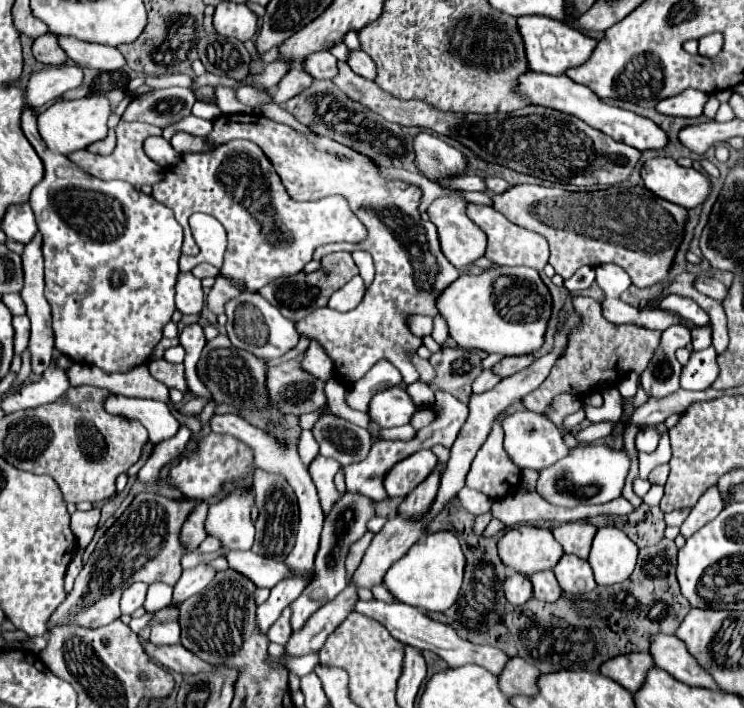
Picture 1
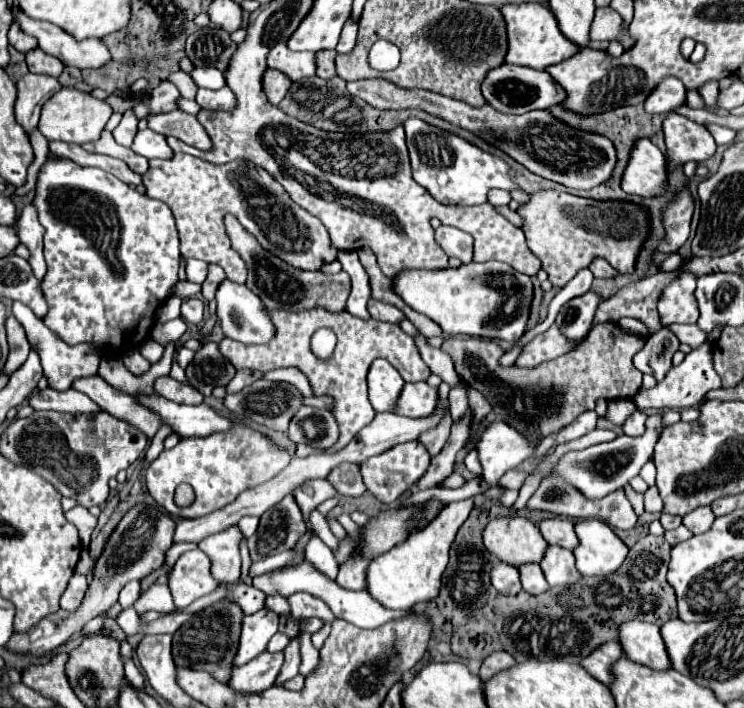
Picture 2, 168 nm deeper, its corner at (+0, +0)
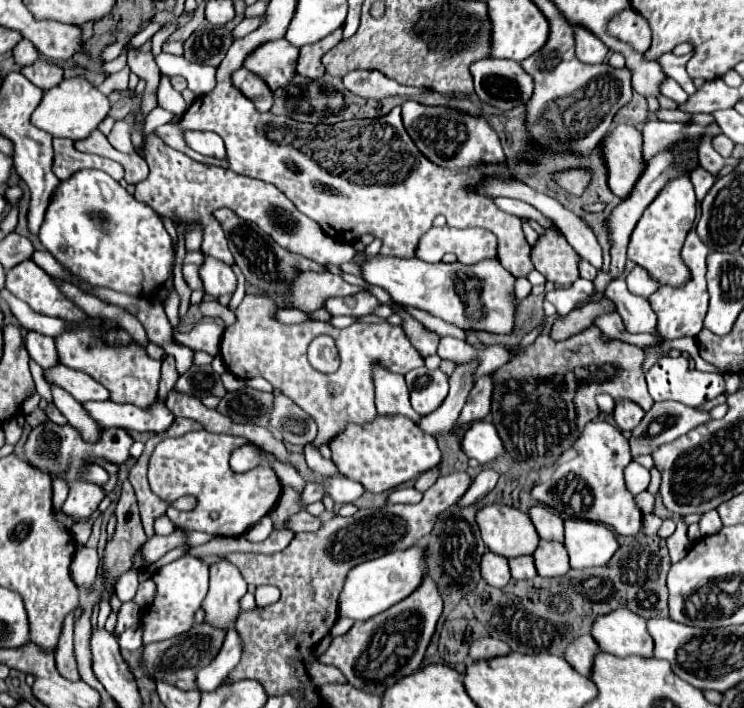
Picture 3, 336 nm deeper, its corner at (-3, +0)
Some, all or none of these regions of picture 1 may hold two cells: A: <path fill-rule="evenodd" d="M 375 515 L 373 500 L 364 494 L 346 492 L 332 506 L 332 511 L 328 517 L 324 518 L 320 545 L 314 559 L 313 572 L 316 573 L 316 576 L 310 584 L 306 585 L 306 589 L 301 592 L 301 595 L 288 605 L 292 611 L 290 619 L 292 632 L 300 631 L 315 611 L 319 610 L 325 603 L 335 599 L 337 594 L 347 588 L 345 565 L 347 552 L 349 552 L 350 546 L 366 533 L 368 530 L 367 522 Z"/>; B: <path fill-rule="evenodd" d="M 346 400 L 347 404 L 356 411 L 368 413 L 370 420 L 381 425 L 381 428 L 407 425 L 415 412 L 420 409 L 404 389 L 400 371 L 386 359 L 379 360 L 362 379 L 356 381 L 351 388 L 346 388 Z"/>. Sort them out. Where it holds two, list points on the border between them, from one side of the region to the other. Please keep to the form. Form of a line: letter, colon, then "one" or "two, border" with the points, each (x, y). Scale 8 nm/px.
A: one
B: two, border (402, 385), (390, 386), (377, 392), (369, 401), (368, 412)

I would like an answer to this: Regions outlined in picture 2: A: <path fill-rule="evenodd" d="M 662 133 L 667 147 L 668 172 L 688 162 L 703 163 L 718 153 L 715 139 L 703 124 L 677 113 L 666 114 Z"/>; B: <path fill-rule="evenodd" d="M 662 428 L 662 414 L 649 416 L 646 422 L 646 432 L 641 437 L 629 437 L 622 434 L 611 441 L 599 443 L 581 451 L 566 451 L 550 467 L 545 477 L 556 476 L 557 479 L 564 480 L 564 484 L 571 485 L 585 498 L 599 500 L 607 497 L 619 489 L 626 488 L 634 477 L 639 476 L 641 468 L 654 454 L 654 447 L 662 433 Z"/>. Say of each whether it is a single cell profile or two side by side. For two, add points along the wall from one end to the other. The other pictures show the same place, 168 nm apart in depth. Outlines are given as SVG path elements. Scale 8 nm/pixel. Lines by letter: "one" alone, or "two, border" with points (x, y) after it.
A: one
B: one

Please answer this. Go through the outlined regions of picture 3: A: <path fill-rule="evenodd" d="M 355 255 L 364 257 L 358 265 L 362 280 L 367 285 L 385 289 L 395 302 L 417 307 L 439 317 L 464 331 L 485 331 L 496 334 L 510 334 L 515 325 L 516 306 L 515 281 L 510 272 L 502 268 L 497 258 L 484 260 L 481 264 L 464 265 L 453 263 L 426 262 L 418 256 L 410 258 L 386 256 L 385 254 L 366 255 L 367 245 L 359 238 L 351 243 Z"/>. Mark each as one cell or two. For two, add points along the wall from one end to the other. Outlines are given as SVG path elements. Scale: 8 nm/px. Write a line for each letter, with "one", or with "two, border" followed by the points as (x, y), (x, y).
A: one

